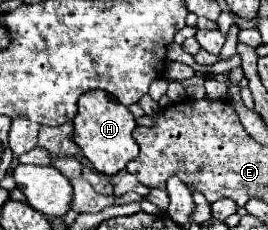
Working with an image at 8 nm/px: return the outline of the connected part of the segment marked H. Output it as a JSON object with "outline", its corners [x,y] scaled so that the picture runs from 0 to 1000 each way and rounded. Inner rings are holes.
{"outline":[[[336,396],[313,404],[291,439],[291,500],[276,517],[276,613],[313,657],[313,683],[351,717],[358,743],[396,761],[433,761],[455,743],[493,691],[515,683],[522,639],[493,596],[493,570],[507,552],[500,500],[478,483],[470,457],[425,439],[396,396]]]}

